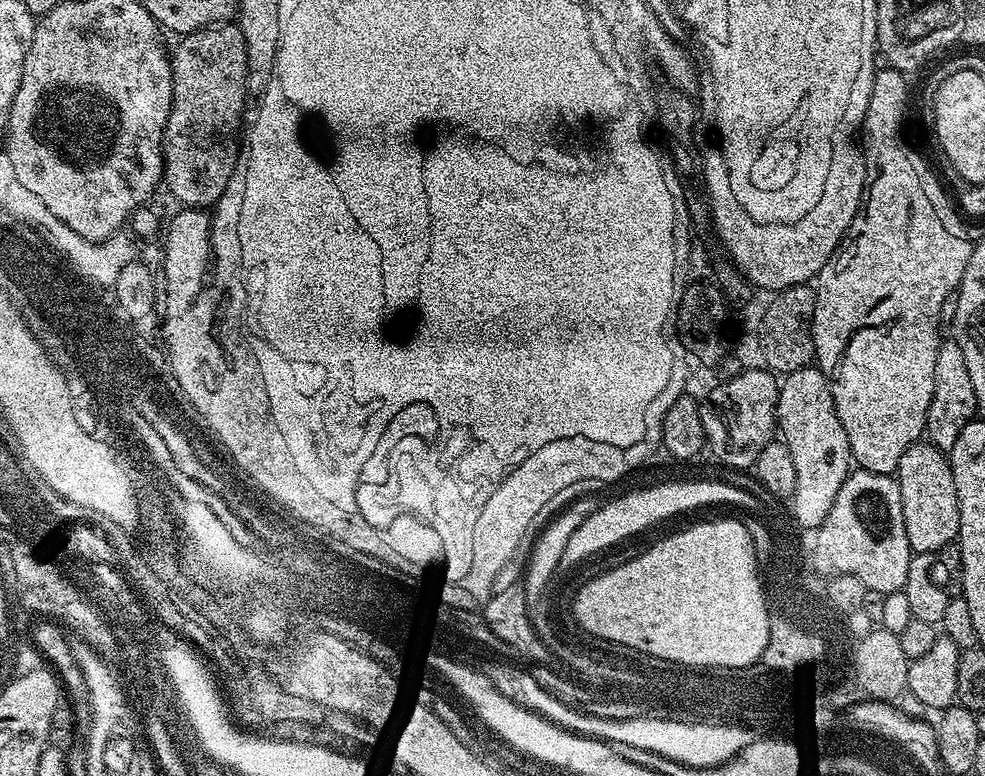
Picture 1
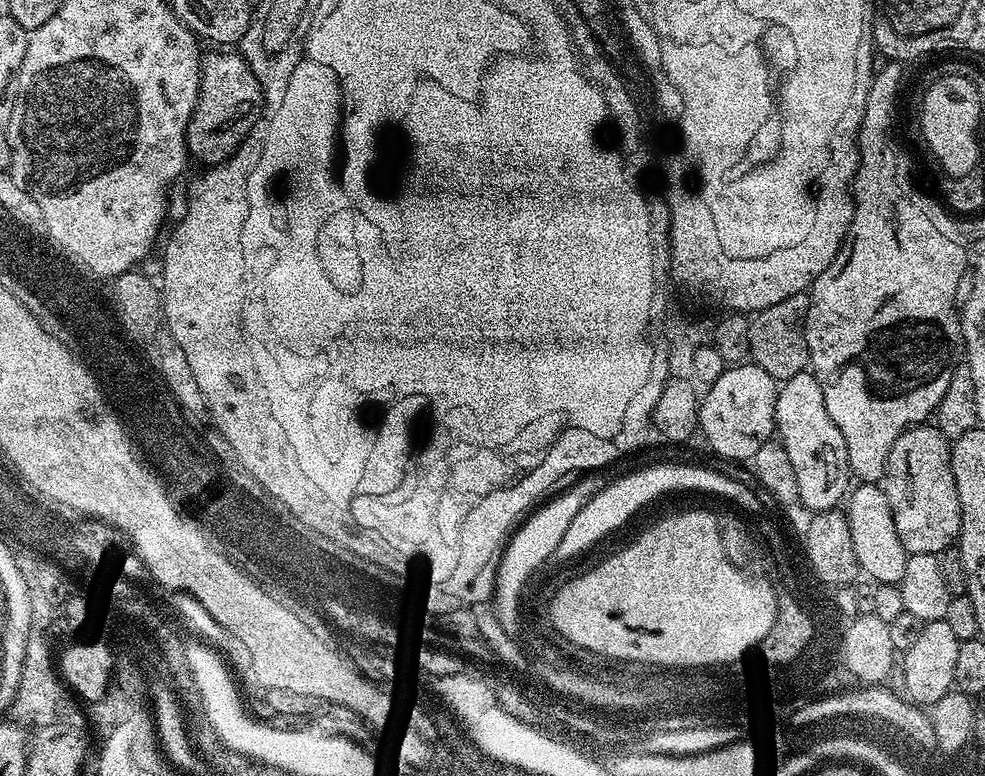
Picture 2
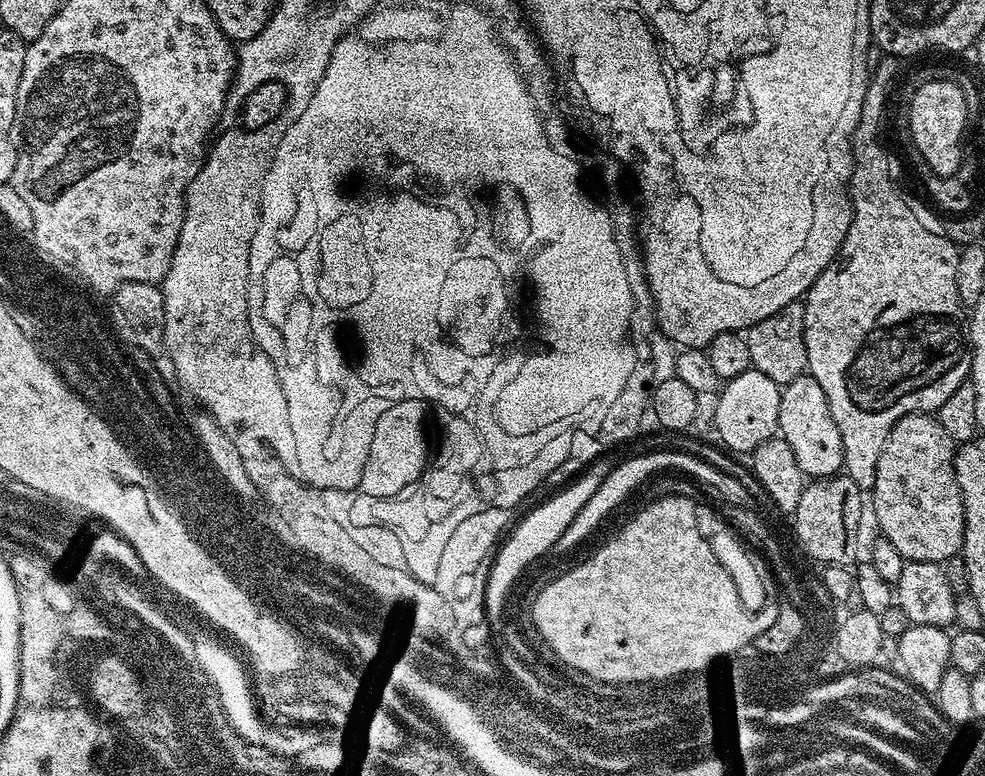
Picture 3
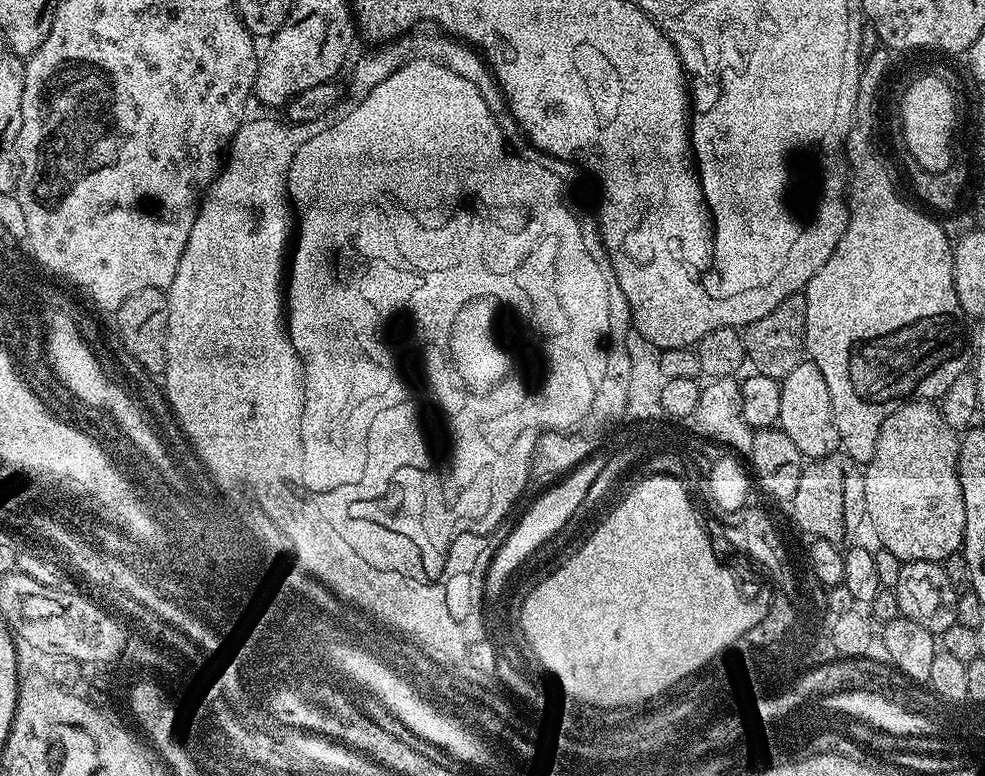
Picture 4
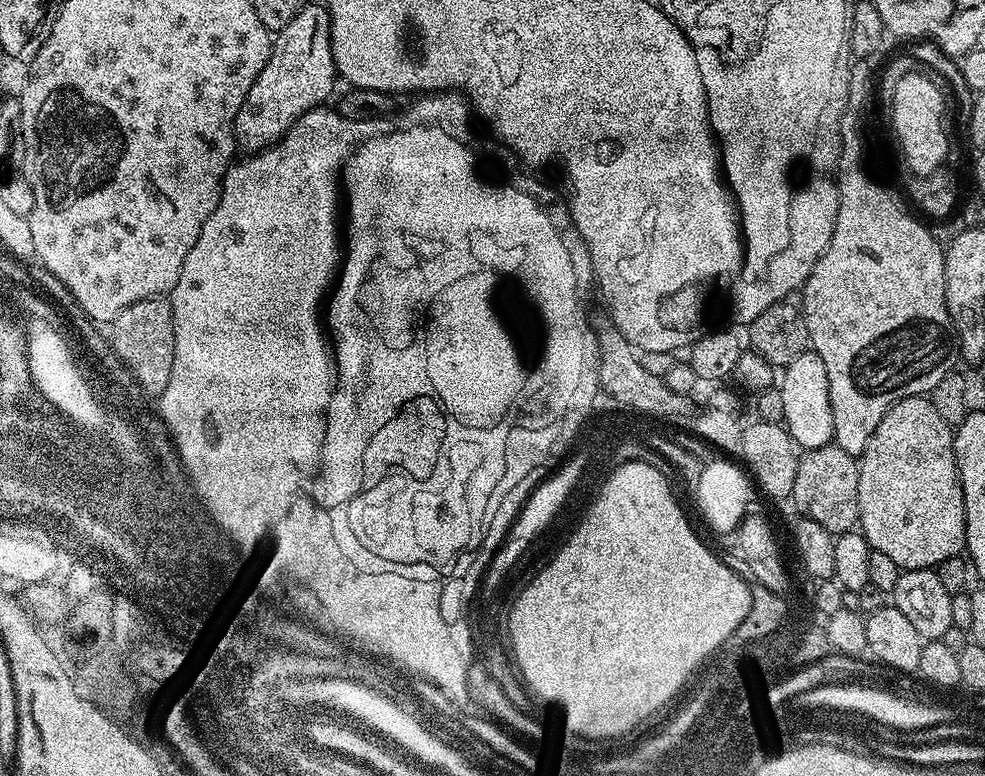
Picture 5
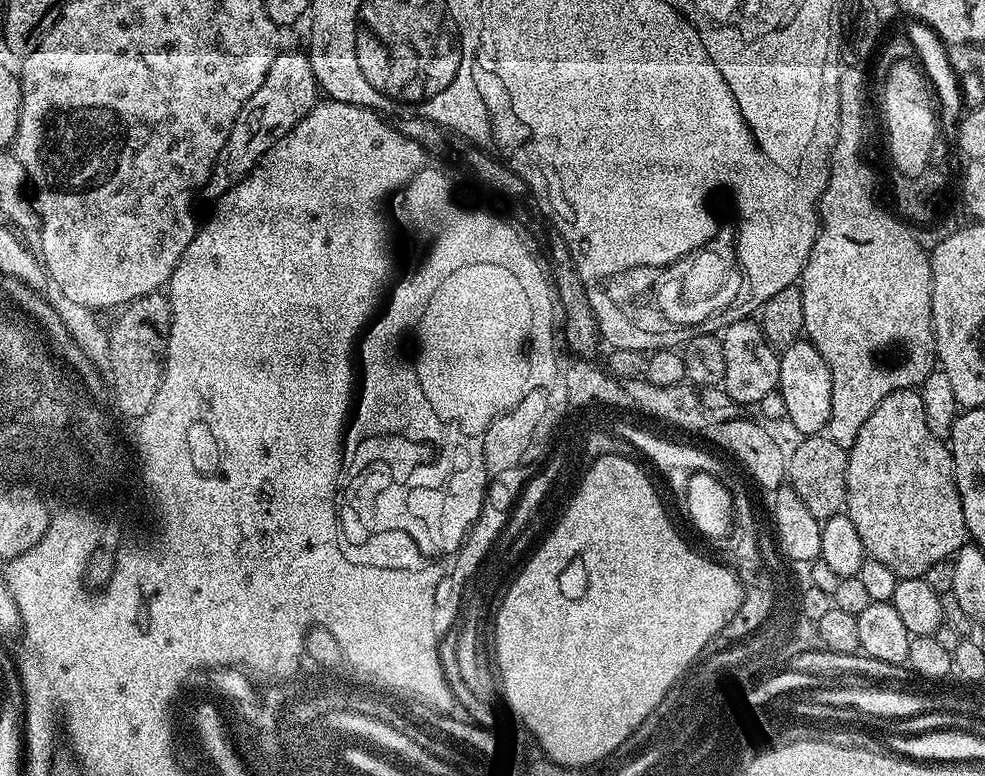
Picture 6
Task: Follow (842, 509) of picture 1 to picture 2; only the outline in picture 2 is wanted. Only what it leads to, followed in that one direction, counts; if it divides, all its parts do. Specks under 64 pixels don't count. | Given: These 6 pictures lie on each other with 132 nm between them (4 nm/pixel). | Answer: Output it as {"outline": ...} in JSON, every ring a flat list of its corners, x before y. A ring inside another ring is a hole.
{"outline":[[861,483,859,487,864,496,853,495,847,501,849,504,848,508,846,507,846,515,850,526,850,538,854,542,854,554,860,563,861,573,876,584,899,584,910,553,902,546,902,538,898,538,890,502,883,491,878,490,876,484]]}

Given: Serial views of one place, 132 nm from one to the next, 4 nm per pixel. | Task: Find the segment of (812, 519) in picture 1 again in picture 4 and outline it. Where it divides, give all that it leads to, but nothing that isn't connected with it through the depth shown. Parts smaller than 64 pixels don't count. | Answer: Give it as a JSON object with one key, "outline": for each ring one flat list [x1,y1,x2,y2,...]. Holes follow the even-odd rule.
{"outline":[[807,358,801,360,798,366,794,366,794,370,790,370,790,374,786,374,786,378,780,381,780,393,782,394,782,410,778,427,790,438,790,442,794,442,794,446,798,446,798,450,809,461,821,460,824,456,831,456,840,448,840,439,838,438,838,426,834,426,834,410,830,406,830,390,826,386,826,378,822,378,822,370,818,370,818,366,813,360]]}

